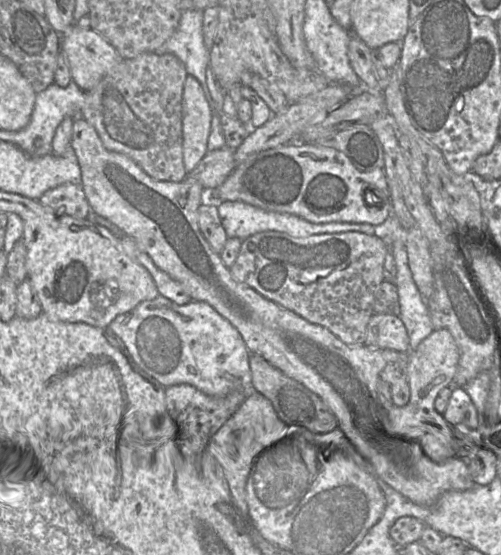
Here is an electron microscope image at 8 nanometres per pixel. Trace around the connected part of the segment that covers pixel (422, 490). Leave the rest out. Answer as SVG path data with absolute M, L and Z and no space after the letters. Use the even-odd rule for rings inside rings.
M82 117L74 120L70 146L78 159L81 186L91 209L132 238L160 270L180 283L192 301L208 303L229 321L241 335L251 355L259 355L285 376L299 382L313 395L333 419L337 432L345 436L369 460L381 480L412 502L424 506L434 504L446 492L471 487L474 482L470 478L465 459L451 456L432 460L425 457L396 432L389 421L389 413L378 404L376 388L381 371L387 364L395 363L407 353L364 345L350 347L328 329L308 322L296 313L264 298L247 285L237 282L229 268L224 265L220 254L213 251L199 229L198 208L202 205L204 187L196 179L188 176L181 182L152 179L130 157L107 150L95 128Z

